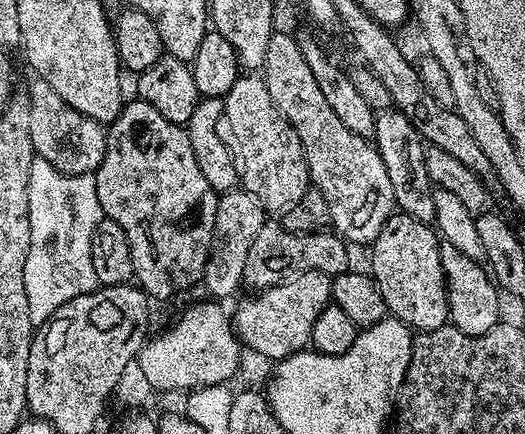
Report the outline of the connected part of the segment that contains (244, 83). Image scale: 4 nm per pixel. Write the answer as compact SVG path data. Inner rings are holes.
M239 75L224 98L220 128L238 164L241 187L256 194L267 213L281 214L304 198L312 185L302 143L286 116L280 114L276 102L272 102L272 94L268 94L268 86L261 75Z

